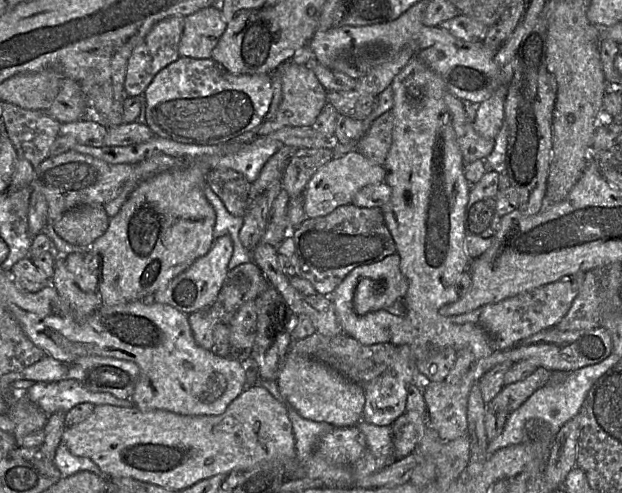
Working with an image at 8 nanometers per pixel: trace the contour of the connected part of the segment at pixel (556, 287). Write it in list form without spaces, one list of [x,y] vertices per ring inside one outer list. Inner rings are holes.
[[[580,271],[564,279],[480,307],[482,310],[477,324],[488,333],[495,350],[507,349],[545,328],[556,326],[567,314],[578,295],[585,274],[586,272]]]

